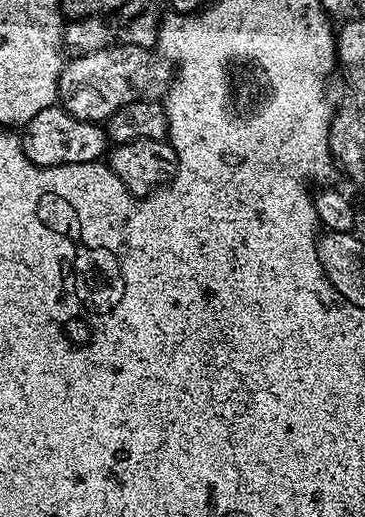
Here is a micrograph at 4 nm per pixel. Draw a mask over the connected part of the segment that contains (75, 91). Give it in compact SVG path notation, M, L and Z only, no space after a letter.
M125 44L117 48L74 55L63 64L62 73L58 76L61 108L81 121L104 123L113 113L120 111L120 107L133 101L157 98L165 90L172 69L157 52Z

